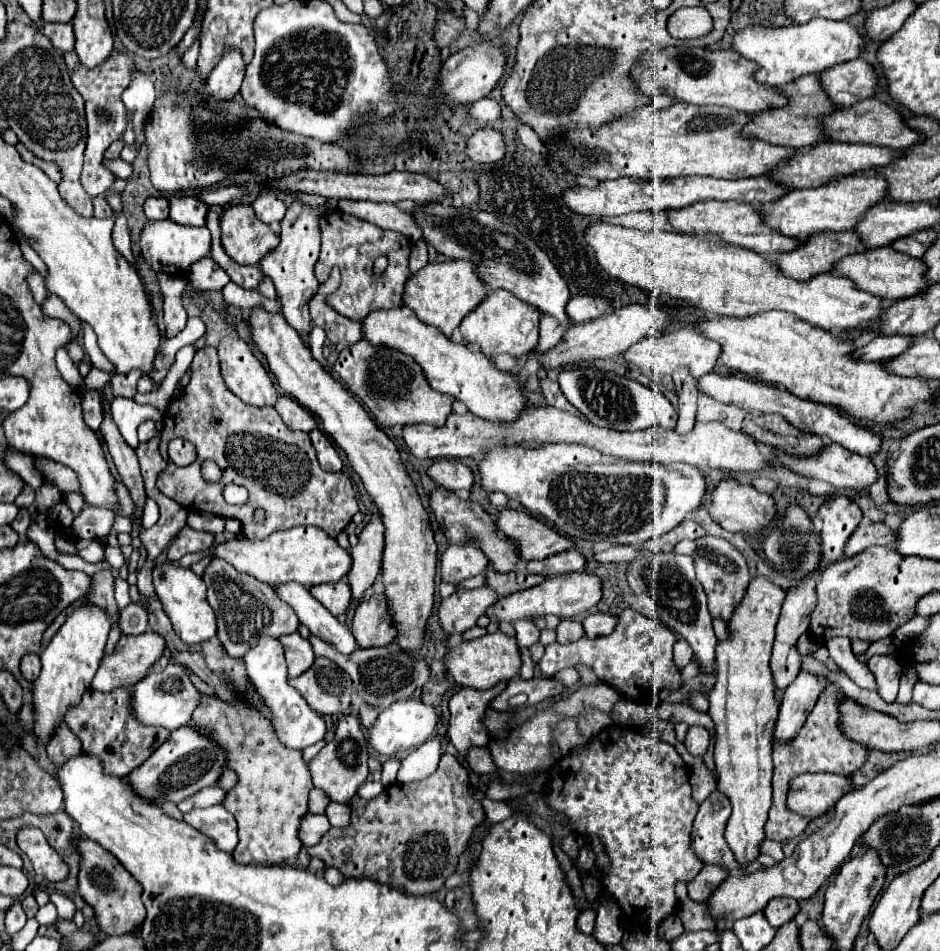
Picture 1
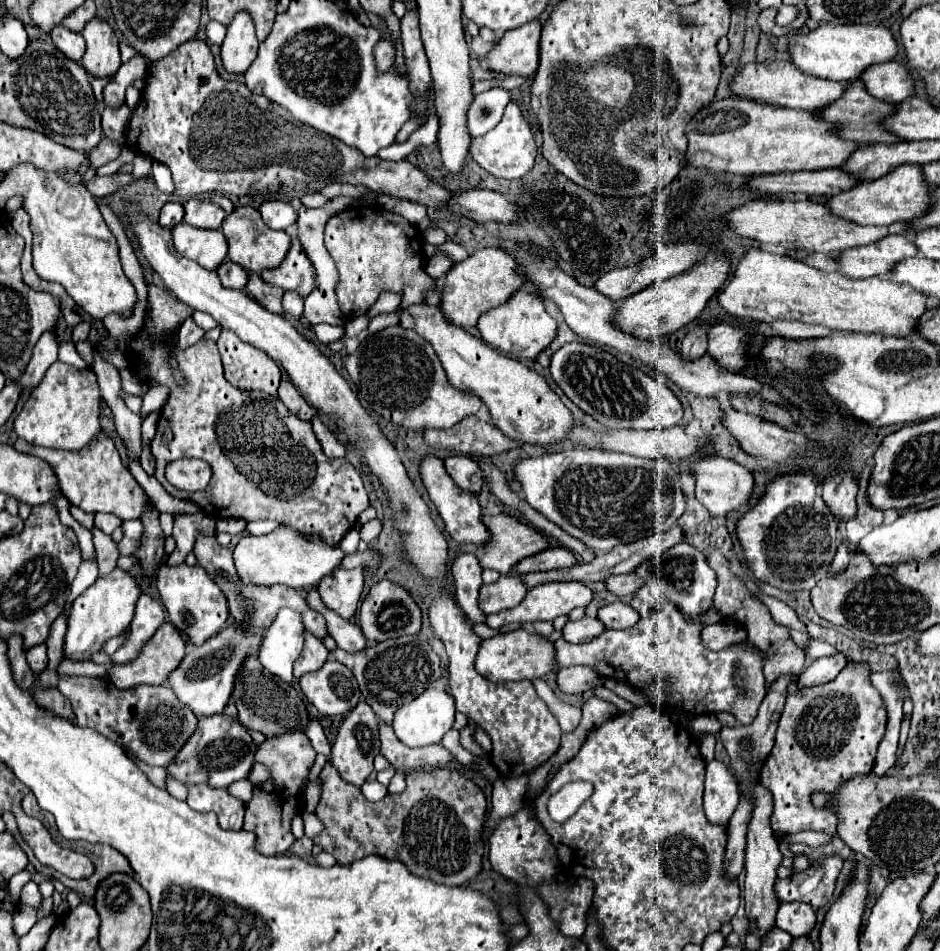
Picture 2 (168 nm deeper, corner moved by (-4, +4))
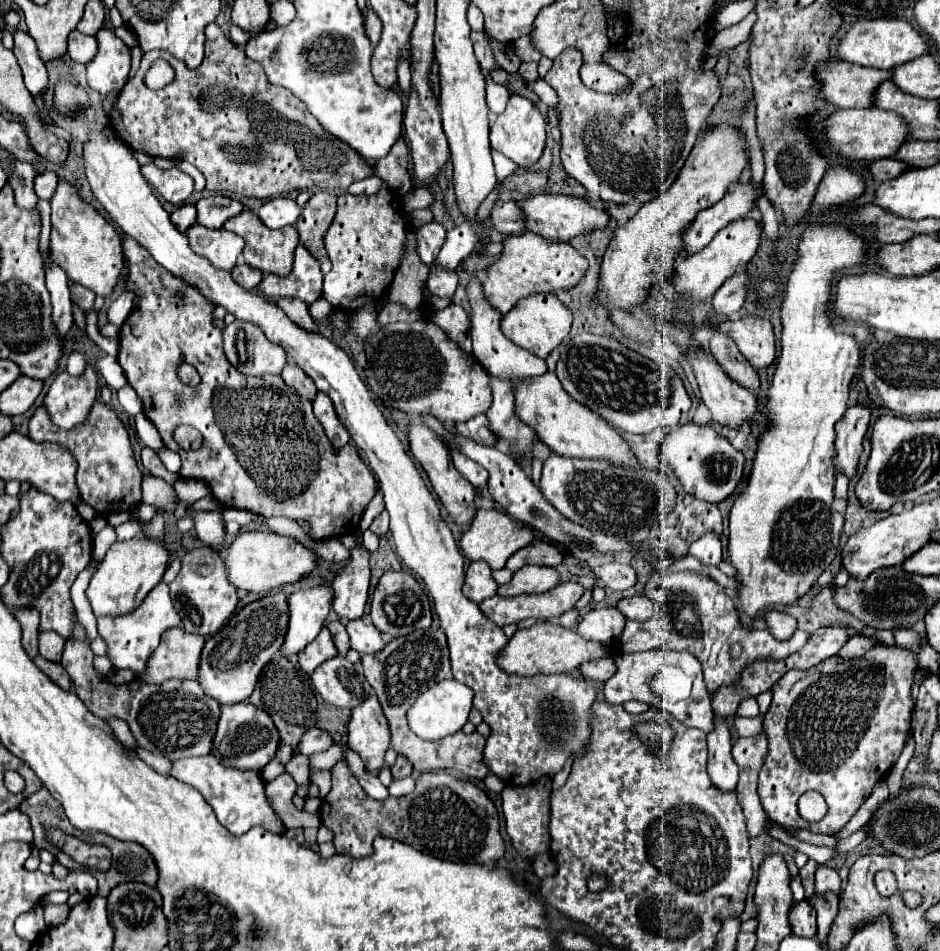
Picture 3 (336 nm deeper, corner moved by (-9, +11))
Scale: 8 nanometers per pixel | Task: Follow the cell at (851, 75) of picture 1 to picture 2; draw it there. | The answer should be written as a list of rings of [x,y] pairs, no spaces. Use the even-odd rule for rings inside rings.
[[[896,61],[870,65],[868,69],[864,69],[860,79],[872,97],[888,101],[892,105],[912,95],[912,79],[908,71]]]

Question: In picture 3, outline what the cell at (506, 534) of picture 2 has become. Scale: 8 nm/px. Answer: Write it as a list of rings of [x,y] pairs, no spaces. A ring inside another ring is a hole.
[[[479,508],[469,530],[463,532],[459,546],[469,560],[485,560],[491,566],[491,570],[499,570],[499,568],[505,568],[505,562],[511,554],[525,548],[531,540],[533,540],[531,530],[519,522],[513,522],[513,518],[509,518],[507,514],[503,514],[495,508],[491,508],[491,510]]]

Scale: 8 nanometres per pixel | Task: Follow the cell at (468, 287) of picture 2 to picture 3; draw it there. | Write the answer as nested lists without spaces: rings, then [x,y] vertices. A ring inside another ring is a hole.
[[[523,232],[519,236],[509,236],[501,258],[487,268],[483,280],[485,298],[499,308],[503,314],[513,310],[519,300],[537,292],[557,292],[571,290],[577,286],[587,272],[587,260],[569,242],[547,240],[535,232]]]

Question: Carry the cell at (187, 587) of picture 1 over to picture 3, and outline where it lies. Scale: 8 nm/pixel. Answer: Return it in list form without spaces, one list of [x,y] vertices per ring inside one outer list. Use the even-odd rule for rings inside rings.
[[[195,548],[185,554],[181,562],[181,572],[169,584],[169,590],[171,590],[173,606],[181,616],[183,630],[191,634],[201,634],[201,636],[217,634],[223,628],[225,620],[231,618],[239,602],[237,588],[231,586],[225,578],[225,564],[219,552],[209,548]]]

